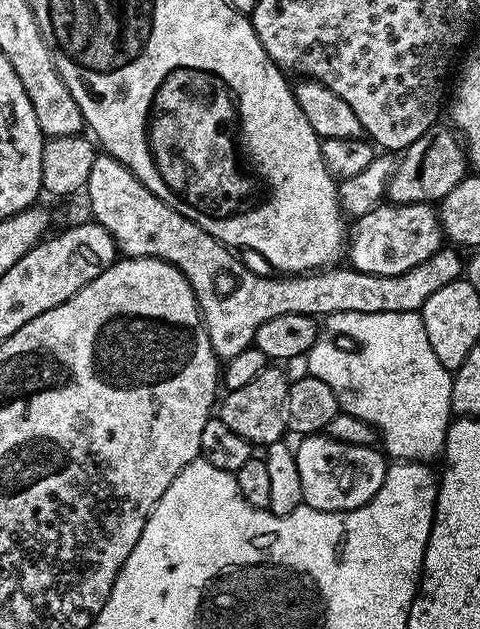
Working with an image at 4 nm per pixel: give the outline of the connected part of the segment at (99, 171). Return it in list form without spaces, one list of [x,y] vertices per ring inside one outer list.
[[[98,155],[92,163],[88,181],[84,188],[84,196],[90,200],[90,213],[95,222],[103,225],[112,235],[117,252],[126,257],[155,257],[167,261],[188,279],[194,297],[198,301],[198,309],[202,313],[202,321],[206,324],[208,339],[212,343],[212,351],[223,362],[232,359],[232,355],[240,355],[240,351],[254,345],[254,336],[260,323],[268,323],[268,319],[276,319],[276,315],[308,315],[318,319],[323,315],[332,313],[413,313],[421,310],[422,304],[440,287],[448,287],[448,283],[459,280],[464,273],[464,257],[454,247],[443,247],[432,255],[432,259],[424,259],[412,271],[404,271],[400,275],[368,275],[349,267],[327,267],[321,271],[311,271],[301,275],[273,275],[274,277],[261,277],[253,273],[242,261],[233,257],[227,246],[216,240],[208,231],[204,231],[192,219],[180,215],[168,203],[164,203],[129,167],[122,165],[114,157]]]

